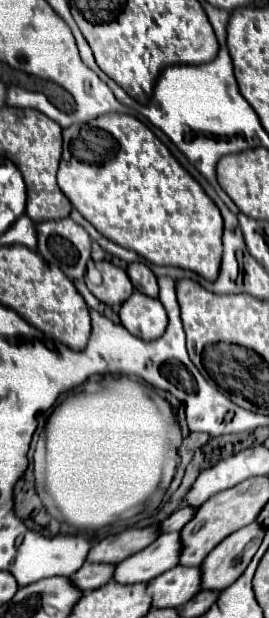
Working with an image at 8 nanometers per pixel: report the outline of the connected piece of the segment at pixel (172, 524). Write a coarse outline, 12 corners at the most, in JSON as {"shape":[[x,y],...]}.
{"shape":[[181,507],[157,525],[159,533],[181,531],[195,515],[193,507]]}

